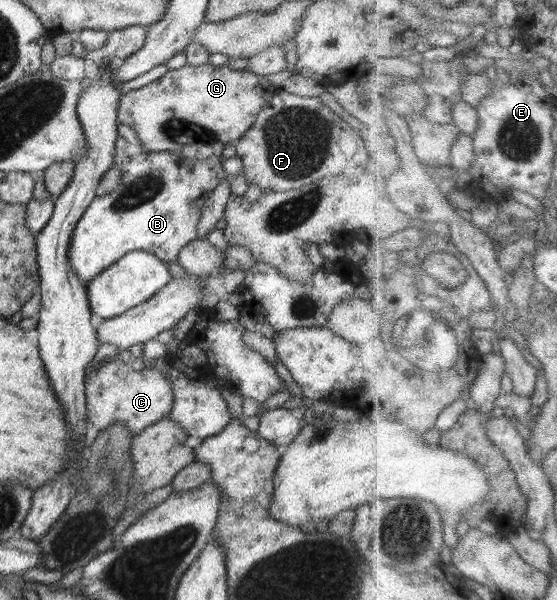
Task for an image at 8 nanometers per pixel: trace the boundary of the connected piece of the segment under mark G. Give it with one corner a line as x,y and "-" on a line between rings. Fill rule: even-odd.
209,62
200,66
192,66
185,64
177,70
168,70
161,78
141,87
137,90
131,90
125,94
121,94
118,103
118,123
129,126
135,130
137,137
140,139
140,144
144,150
149,151
170,151
171,153
180,153
189,159
195,161
196,159
209,159
216,154
221,154
224,145
234,143
253,125
257,114
266,106
270,96
273,96
279,91
282,91
276,85
273,85
266,76
251,73
247,69
245,71
233,70
226,65
211,65

